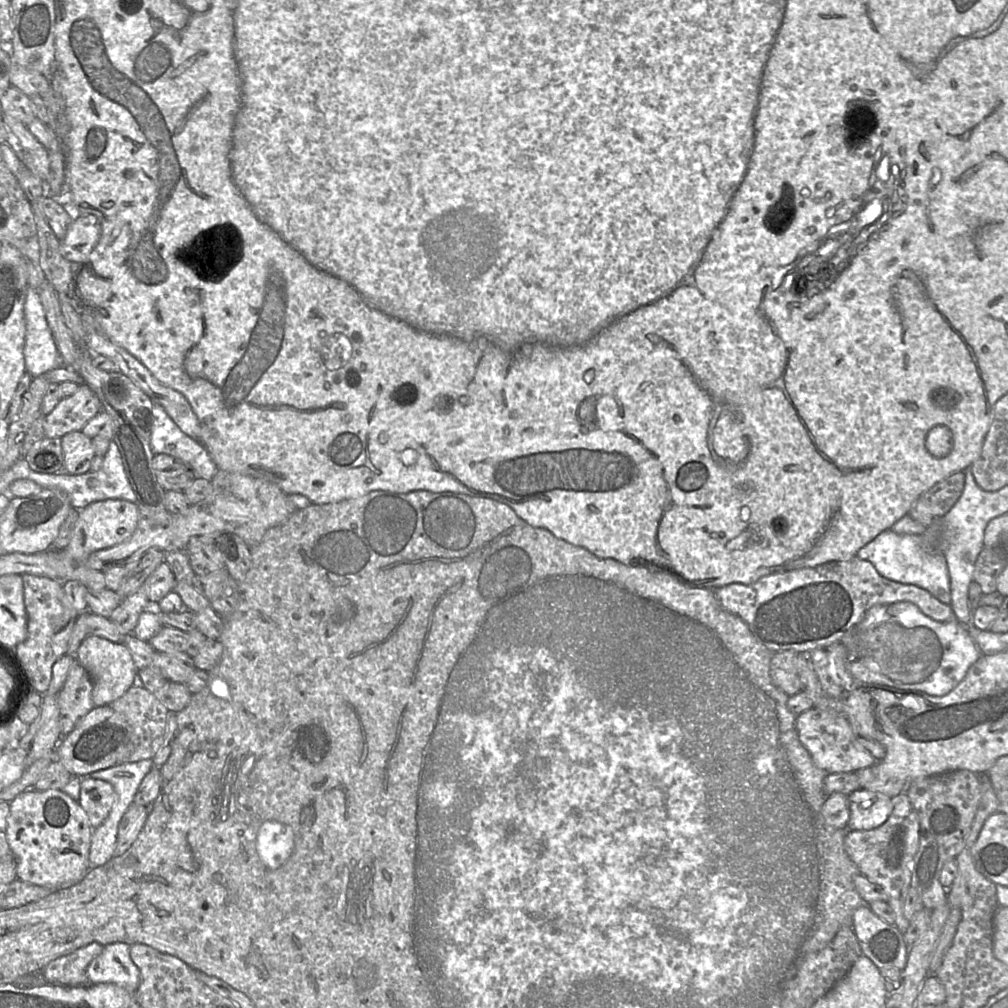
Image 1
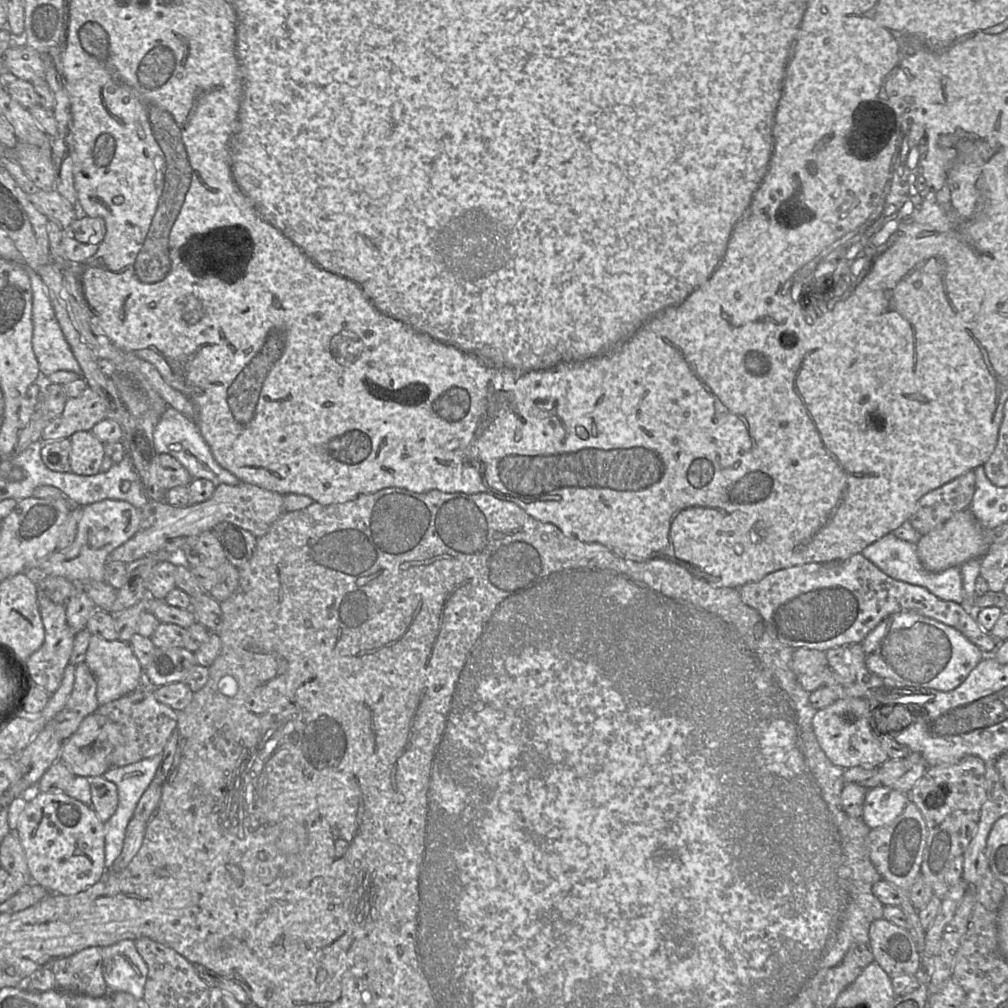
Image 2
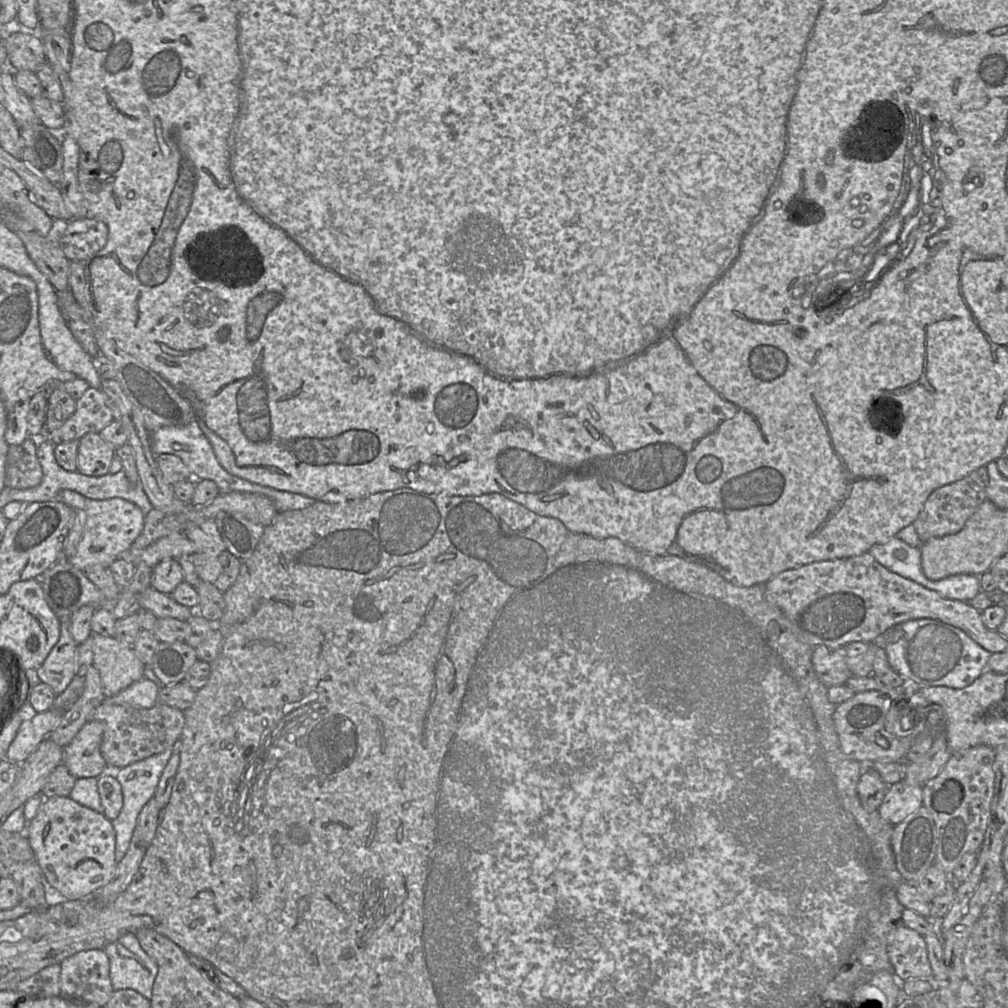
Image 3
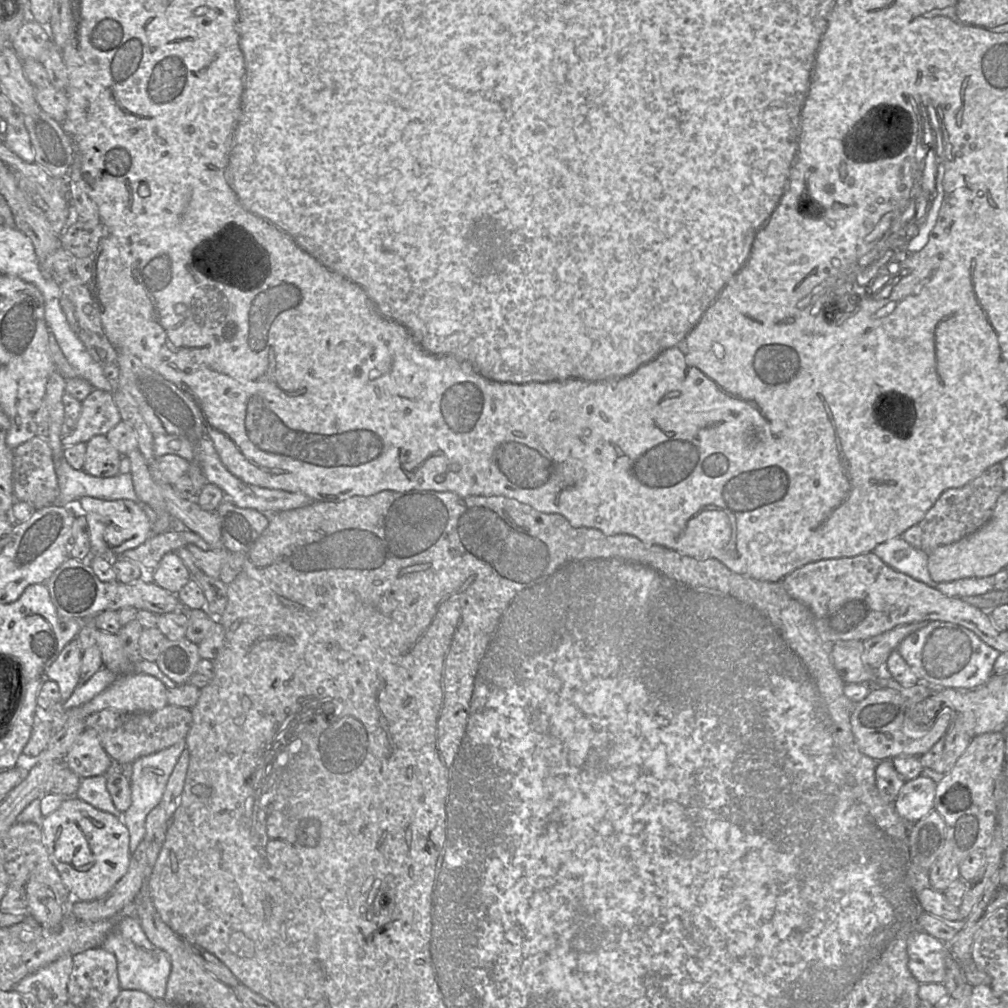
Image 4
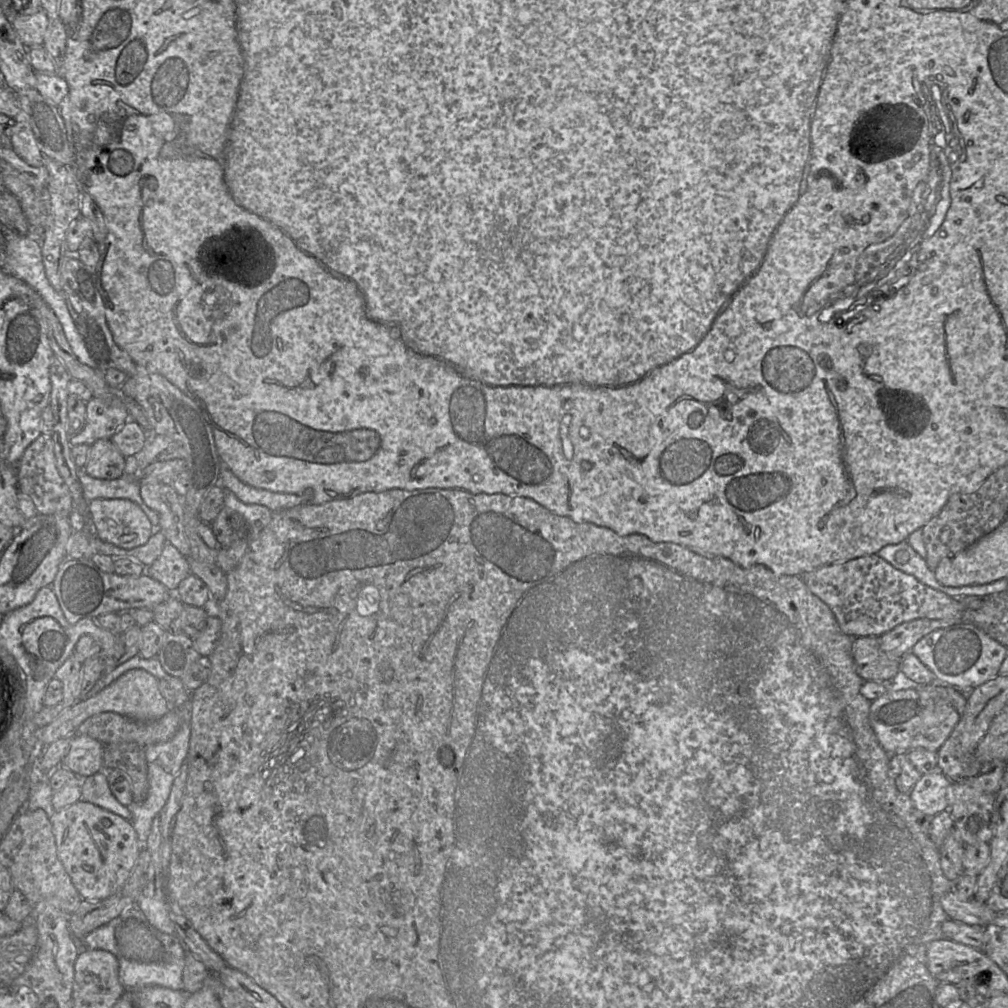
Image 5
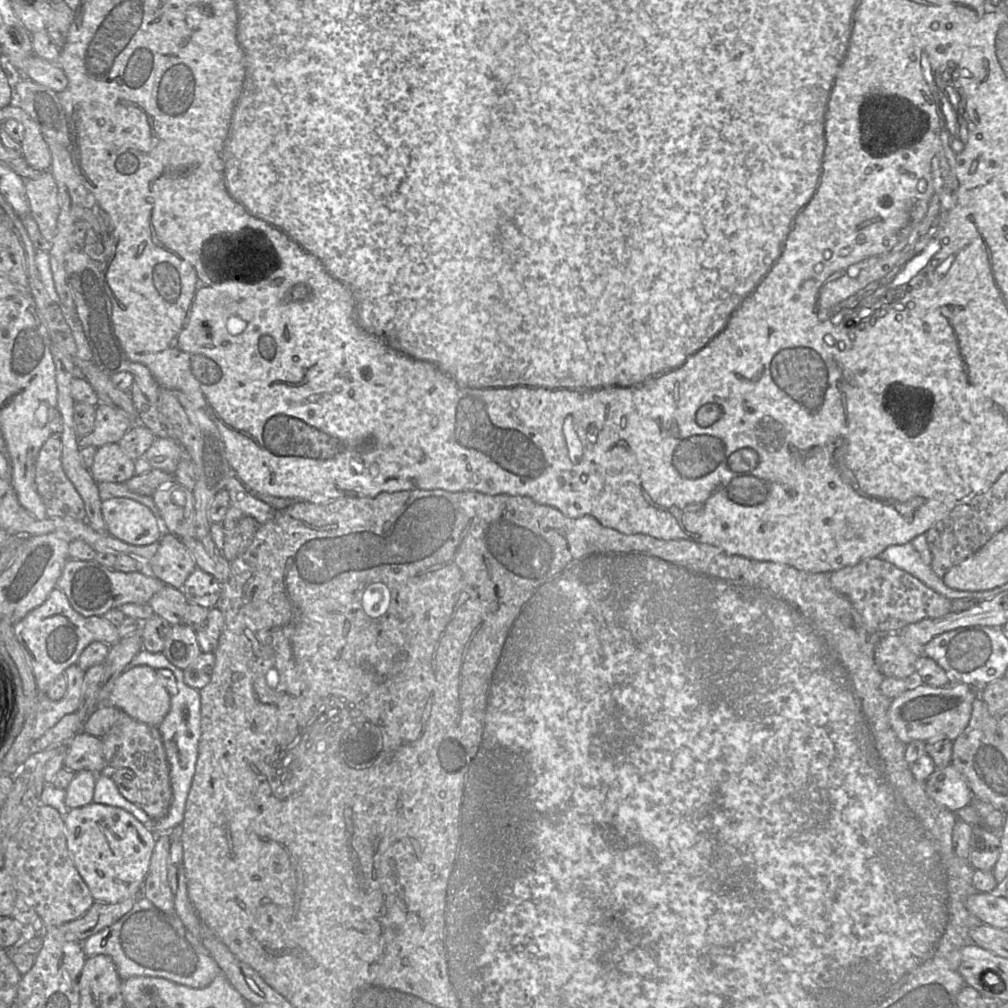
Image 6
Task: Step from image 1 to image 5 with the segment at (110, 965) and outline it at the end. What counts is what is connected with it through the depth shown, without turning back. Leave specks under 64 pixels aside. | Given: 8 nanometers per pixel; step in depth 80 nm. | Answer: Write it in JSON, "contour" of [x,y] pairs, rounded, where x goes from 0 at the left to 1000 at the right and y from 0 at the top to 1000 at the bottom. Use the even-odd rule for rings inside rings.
{"contour":[[[135,897],[84,929],[82,937],[86,941],[105,942],[114,947],[118,971],[124,982],[135,983],[145,978],[182,981],[185,940],[174,928],[166,927],[151,918]]]}

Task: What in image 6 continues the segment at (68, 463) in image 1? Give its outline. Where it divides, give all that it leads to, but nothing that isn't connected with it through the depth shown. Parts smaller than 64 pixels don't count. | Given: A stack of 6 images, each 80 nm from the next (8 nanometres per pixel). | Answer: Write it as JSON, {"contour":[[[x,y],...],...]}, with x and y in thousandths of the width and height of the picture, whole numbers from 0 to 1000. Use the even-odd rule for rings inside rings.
{"contour":[[[108,439],[96,444],[88,466],[97,479],[124,479],[134,471],[134,456],[117,439]]]}

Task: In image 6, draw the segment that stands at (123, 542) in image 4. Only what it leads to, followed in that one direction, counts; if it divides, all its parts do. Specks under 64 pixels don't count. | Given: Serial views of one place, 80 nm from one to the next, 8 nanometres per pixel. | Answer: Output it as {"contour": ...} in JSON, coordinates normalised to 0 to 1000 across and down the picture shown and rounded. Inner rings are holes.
{"contour":[[[112,493],[100,500],[105,528],[134,542],[158,538],[164,524],[151,507],[141,499],[126,493]]]}

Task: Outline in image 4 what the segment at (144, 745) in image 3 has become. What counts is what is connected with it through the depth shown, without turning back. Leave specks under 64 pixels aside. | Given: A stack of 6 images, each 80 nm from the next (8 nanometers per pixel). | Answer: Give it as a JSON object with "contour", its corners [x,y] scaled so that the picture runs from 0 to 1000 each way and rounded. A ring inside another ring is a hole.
{"contour":[[[166,699],[150,706],[118,706],[103,703],[84,713],[84,722],[96,725],[100,739],[116,760],[129,760],[134,754],[167,742],[185,732],[189,720],[189,705],[186,702]]]}

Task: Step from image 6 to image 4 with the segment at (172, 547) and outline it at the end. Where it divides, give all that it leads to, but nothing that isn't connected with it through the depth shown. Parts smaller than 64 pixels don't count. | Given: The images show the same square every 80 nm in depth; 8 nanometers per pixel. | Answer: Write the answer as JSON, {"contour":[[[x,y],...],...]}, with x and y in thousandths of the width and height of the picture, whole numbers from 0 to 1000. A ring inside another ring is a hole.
{"contour":[[[174,547],[165,549],[156,563],[145,569],[153,578],[171,589],[176,589],[188,574],[186,563]]]}

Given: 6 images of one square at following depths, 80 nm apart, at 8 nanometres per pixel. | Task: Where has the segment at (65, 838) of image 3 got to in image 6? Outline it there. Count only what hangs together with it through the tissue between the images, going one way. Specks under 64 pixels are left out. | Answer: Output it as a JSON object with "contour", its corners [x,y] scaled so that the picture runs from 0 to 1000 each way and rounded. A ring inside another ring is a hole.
{"contour":[[[94,796],[68,803],[63,812],[65,820],[66,841],[75,862],[88,880],[94,894],[117,896],[133,889],[142,890],[140,883],[156,832],[155,827],[149,821],[121,802]]]}

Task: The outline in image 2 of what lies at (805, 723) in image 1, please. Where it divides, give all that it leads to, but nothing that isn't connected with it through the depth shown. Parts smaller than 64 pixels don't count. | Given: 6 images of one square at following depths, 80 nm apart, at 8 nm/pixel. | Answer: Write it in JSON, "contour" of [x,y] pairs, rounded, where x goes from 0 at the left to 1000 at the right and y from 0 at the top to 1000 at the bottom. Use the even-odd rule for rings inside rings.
{"contour":[[[839,692],[812,703],[806,720],[815,745],[827,759],[837,763],[850,760],[865,762],[884,753],[898,752],[904,747],[900,740],[890,737],[882,729],[868,726],[864,716],[859,693]]]}

